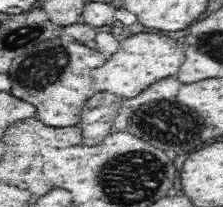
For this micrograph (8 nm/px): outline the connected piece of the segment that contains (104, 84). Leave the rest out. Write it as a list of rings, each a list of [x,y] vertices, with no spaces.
[[[134,34],[132,38],[125,38],[120,42],[118,52],[112,54],[112,58],[104,66],[94,68],[91,78],[94,89],[98,92],[112,92],[115,96],[131,99],[138,96],[138,92],[149,88],[150,84],[178,74],[182,62],[184,50],[178,46],[176,40],[156,34]]]

